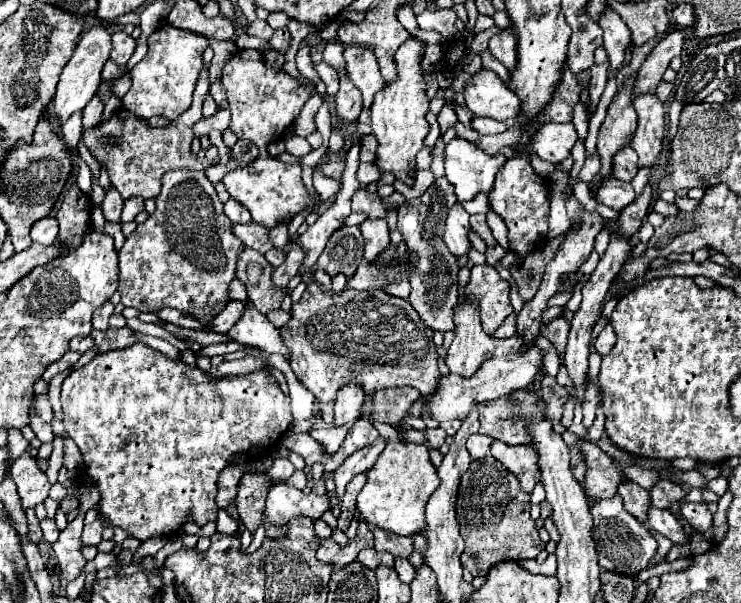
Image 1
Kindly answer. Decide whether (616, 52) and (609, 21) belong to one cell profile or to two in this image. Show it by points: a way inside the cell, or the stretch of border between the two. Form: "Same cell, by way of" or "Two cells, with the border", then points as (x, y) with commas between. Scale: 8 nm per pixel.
Same cell, by way of (616, 35)

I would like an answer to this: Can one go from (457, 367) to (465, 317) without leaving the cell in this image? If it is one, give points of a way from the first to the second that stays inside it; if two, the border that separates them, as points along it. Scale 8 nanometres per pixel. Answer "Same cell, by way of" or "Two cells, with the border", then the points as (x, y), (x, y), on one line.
Same cell, by way of (469, 342)

